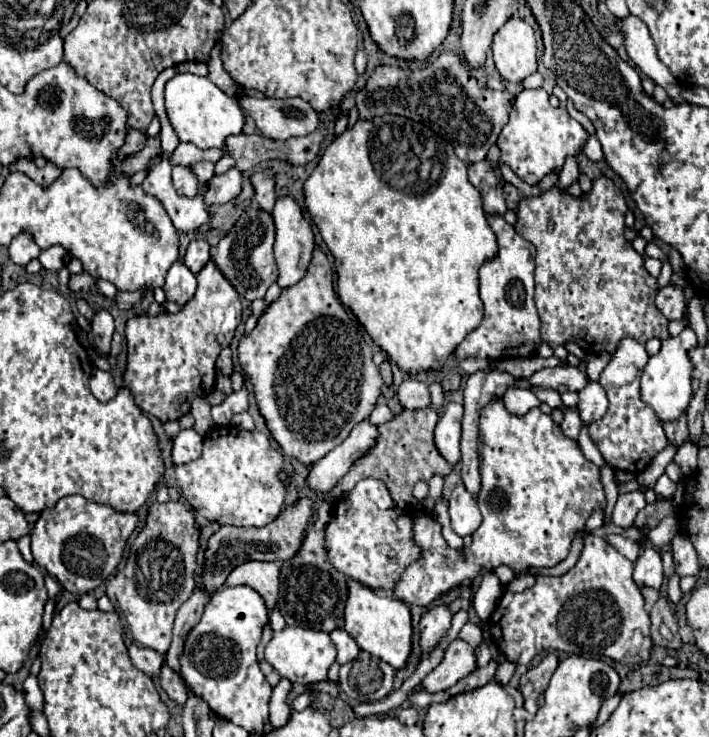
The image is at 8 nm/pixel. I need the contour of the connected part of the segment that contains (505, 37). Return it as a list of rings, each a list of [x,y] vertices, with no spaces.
[[[516,15],[508,17],[508,21],[494,33],[492,55],[502,79],[520,83],[536,71],[534,29]]]

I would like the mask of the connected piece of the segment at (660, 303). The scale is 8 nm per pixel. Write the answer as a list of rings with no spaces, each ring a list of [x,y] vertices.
[[[666,285],[656,295],[656,307],[670,319],[670,321],[682,321],[688,315],[684,291],[680,285]]]

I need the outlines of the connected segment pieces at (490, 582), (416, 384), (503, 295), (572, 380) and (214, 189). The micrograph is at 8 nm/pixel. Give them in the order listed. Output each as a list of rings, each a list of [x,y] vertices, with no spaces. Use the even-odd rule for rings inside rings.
[[[488,571],[482,577],[482,581],[480,581],[480,585],[474,593],[474,599],[472,599],[472,605],[474,605],[474,609],[476,609],[476,613],[482,621],[490,619],[490,615],[496,609],[500,597],[502,597],[502,583],[498,581],[494,571]]]
[[[406,379],[398,389],[398,399],[404,409],[426,409],[430,405],[430,391],[422,381]]]
[[[488,215],[488,223],[498,239],[498,253],[480,267],[480,299],[484,301],[484,321],[458,347],[456,357],[530,357],[540,343],[540,319],[534,305],[534,245],[522,239],[500,215]]]
[[[562,365],[562,367],[536,371],[528,381],[532,385],[548,387],[548,389],[554,389],[558,393],[566,393],[566,391],[578,393],[580,389],[584,389],[588,385],[588,375],[586,375],[586,371],[580,371],[578,367]]]
[[[228,169],[222,175],[214,175],[210,181],[206,181],[206,185],[208,189],[202,193],[206,205],[228,203],[242,191],[242,175],[238,169]]]

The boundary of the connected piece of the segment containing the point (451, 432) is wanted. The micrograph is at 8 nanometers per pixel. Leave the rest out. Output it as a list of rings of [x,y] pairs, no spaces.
[[[448,403],[444,407],[444,415],[438,419],[434,429],[434,443],[440,455],[456,465],[460,461],[460,423],[462,423],[464,407],[460,403]]]

